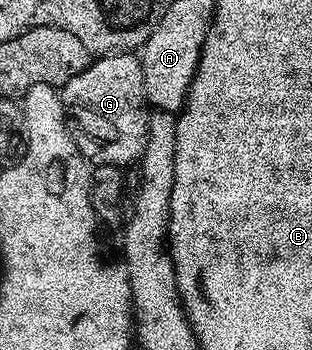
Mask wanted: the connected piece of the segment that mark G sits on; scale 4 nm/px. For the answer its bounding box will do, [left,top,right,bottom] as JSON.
[60,53,151,164]

